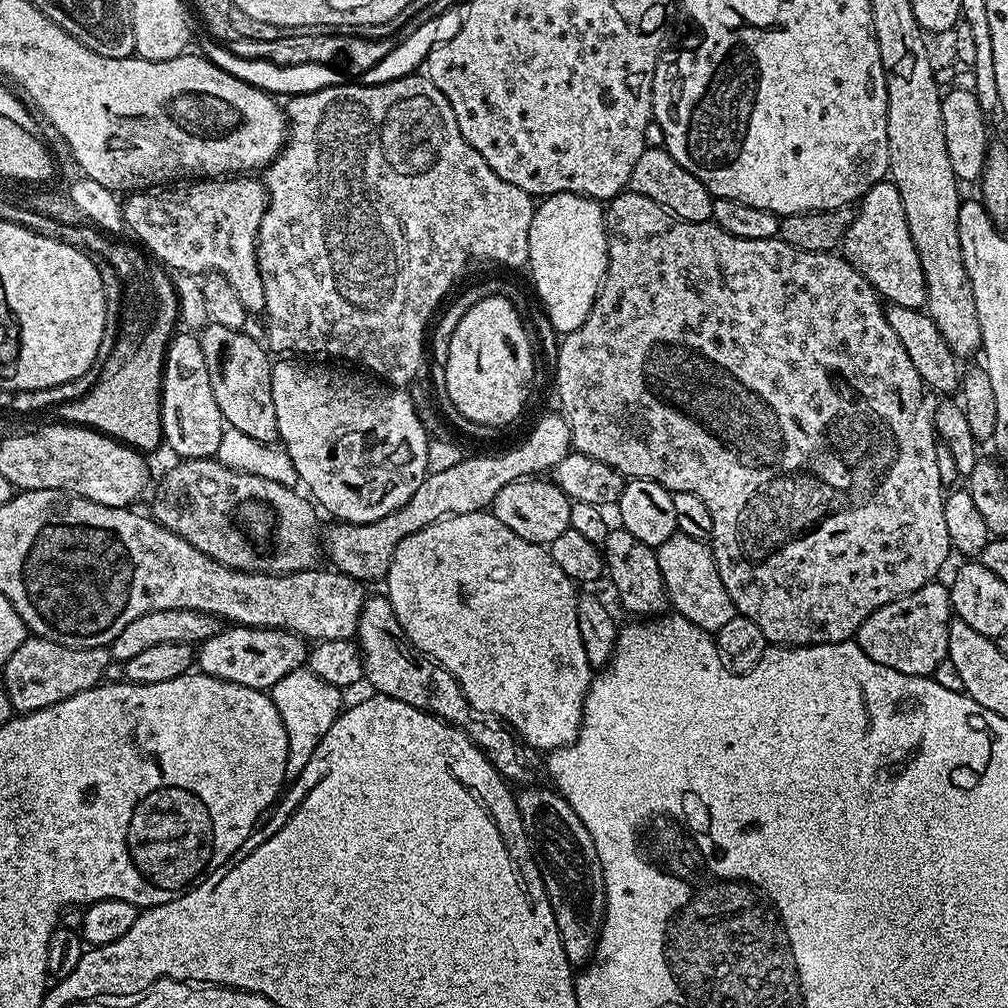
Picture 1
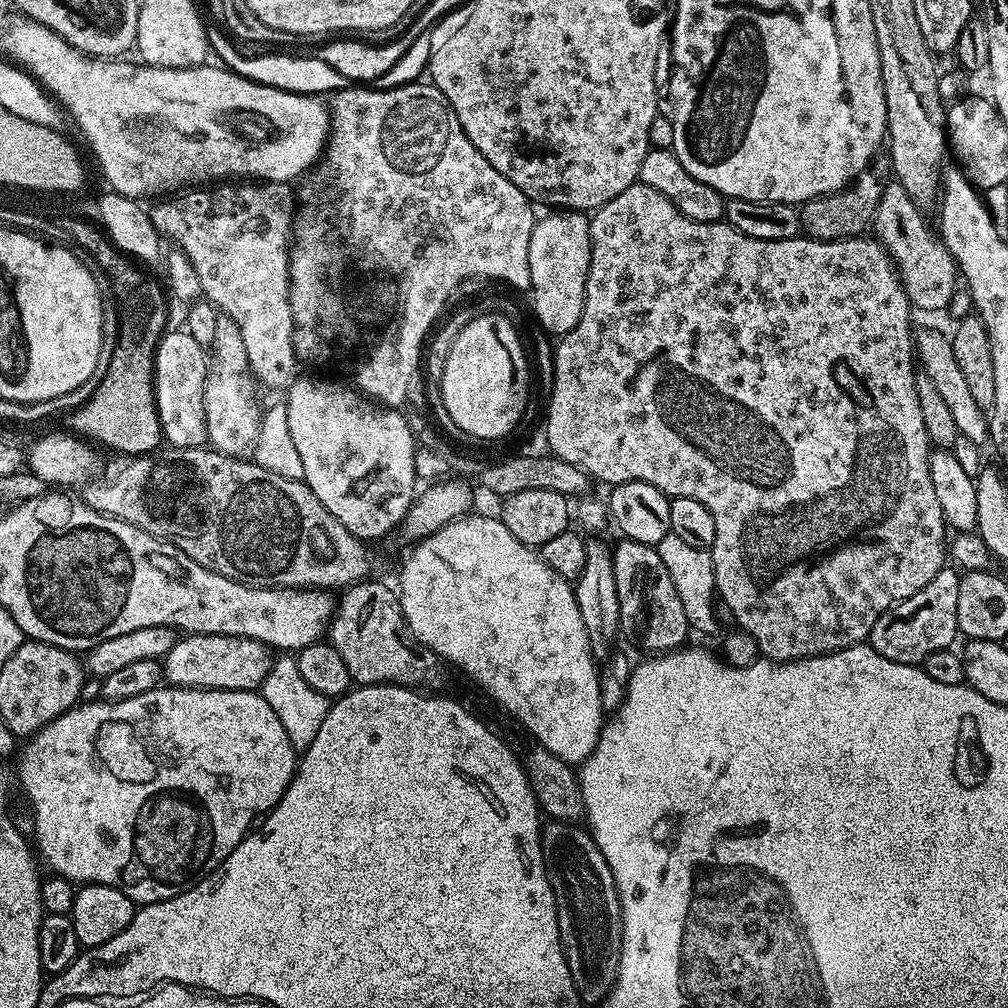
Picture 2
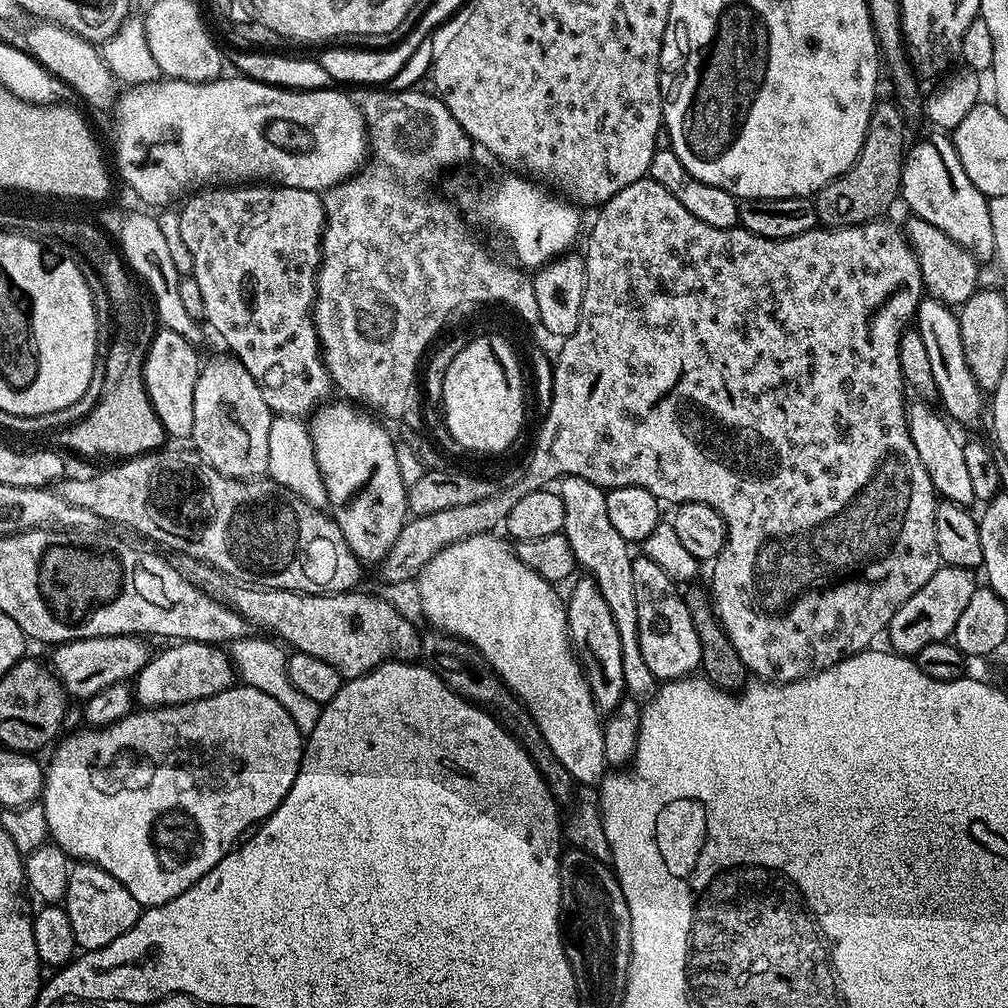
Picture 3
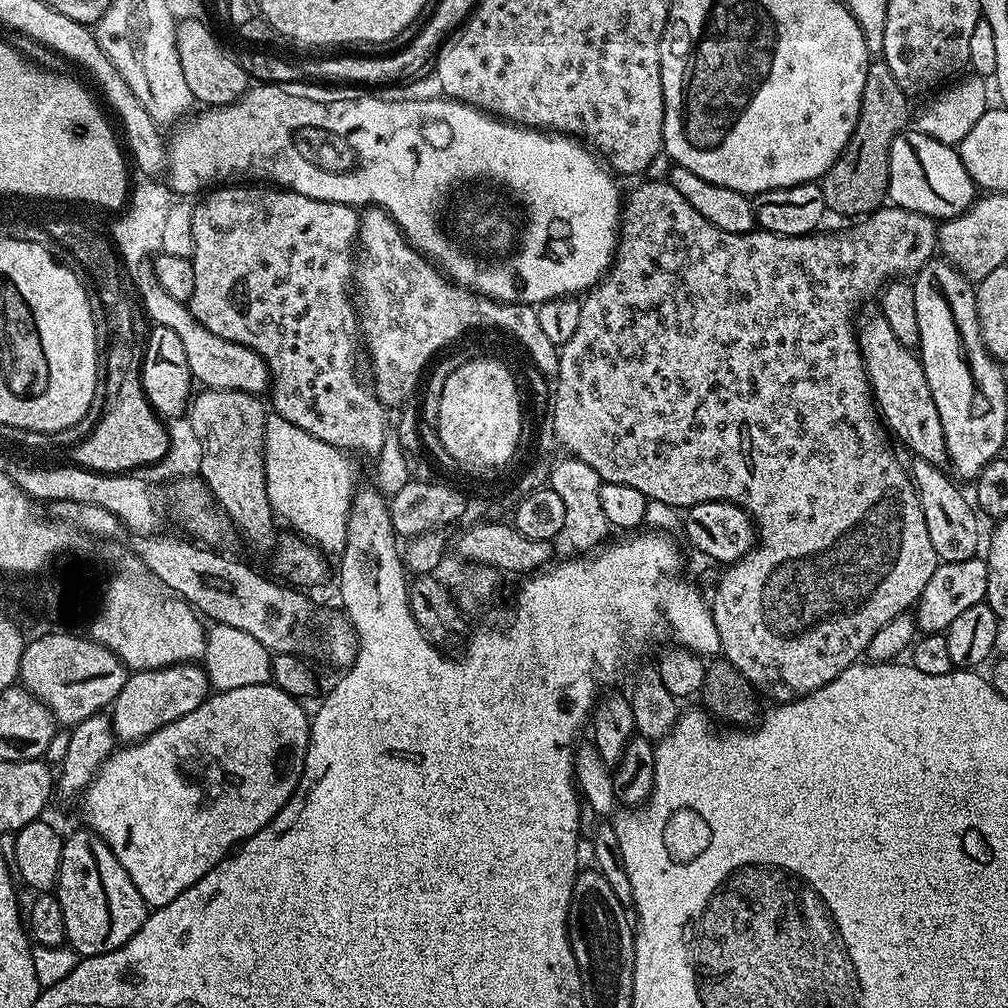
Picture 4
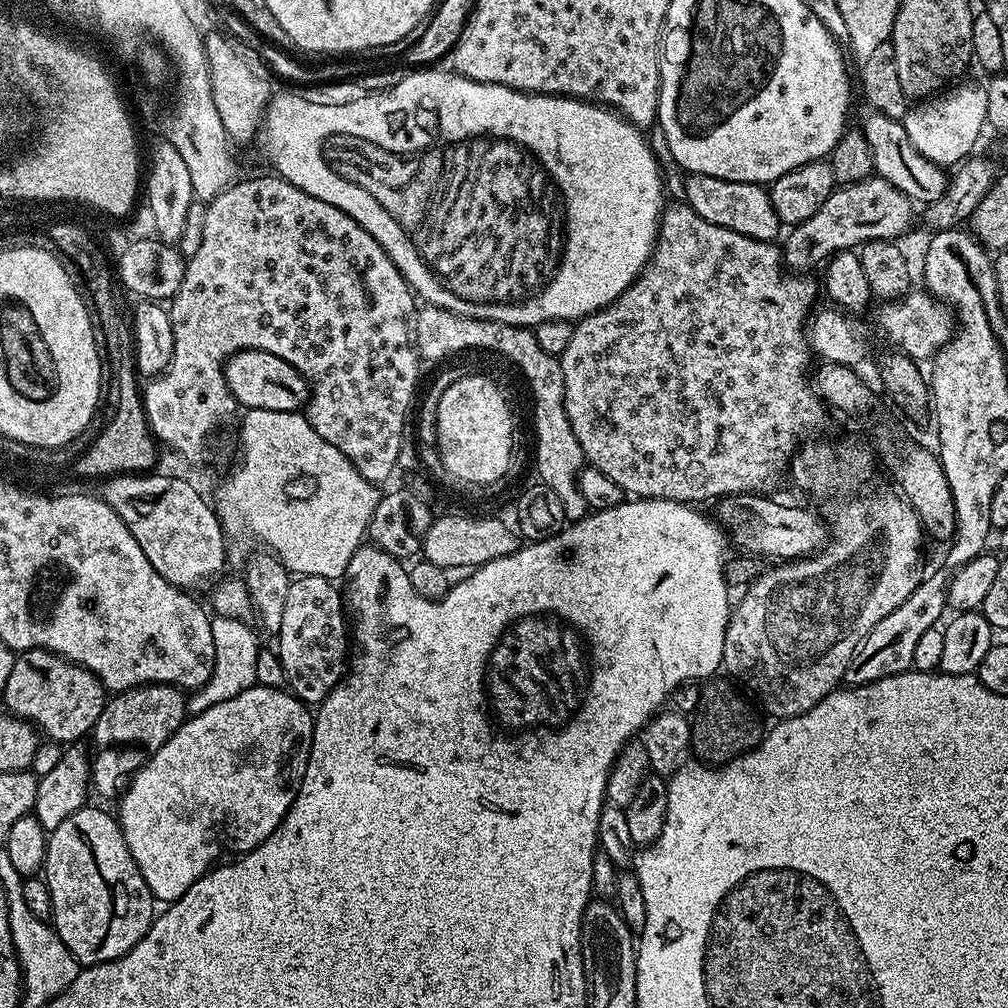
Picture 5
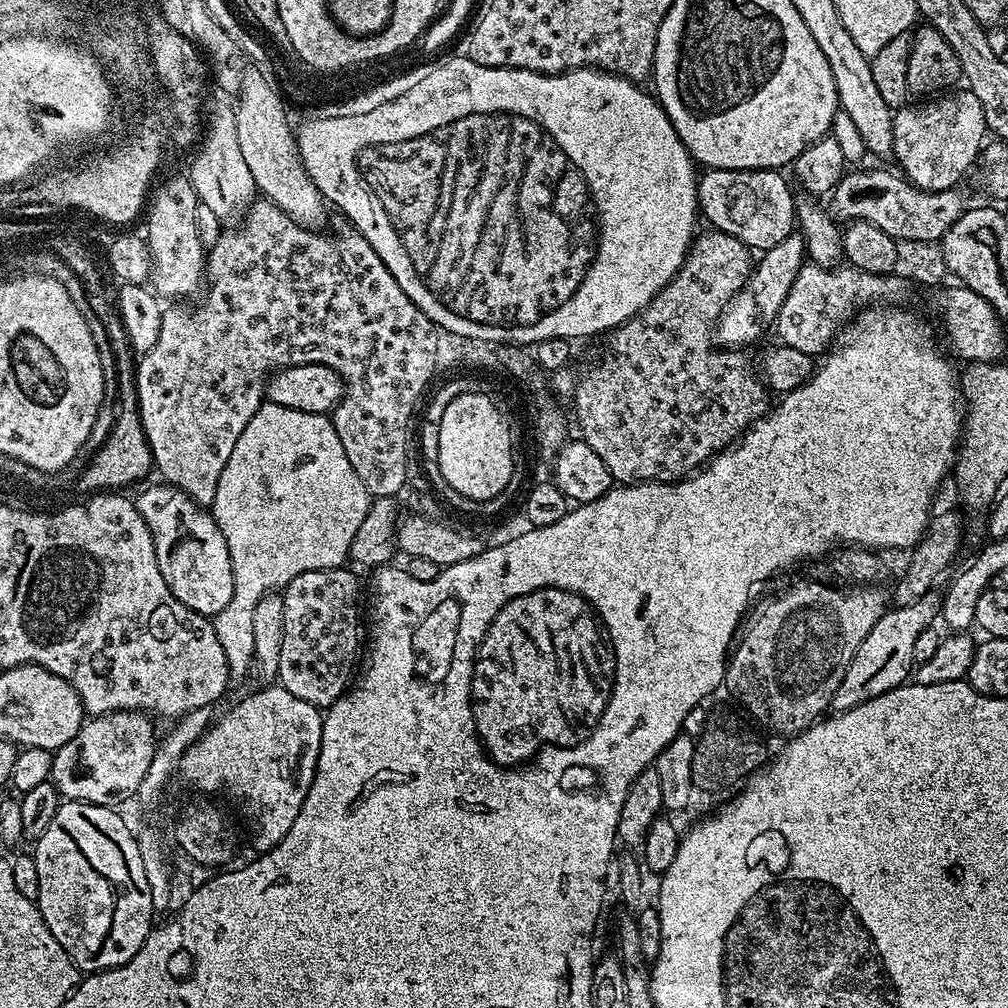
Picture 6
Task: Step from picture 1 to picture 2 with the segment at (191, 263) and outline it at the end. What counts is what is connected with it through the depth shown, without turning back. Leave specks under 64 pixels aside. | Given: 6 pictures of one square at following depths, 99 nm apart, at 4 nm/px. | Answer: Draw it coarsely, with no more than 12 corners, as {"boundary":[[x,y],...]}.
{"boundary":[[224,182],[150,208],[253,377],[298,378],[294,192]]}

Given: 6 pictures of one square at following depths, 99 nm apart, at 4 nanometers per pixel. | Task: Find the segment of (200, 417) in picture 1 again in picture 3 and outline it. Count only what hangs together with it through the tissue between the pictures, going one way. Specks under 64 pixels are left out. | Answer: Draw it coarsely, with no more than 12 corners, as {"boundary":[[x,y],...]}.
{"boundary":[[161,327],[144,385],[169,437],[191,437],[197,345]]}

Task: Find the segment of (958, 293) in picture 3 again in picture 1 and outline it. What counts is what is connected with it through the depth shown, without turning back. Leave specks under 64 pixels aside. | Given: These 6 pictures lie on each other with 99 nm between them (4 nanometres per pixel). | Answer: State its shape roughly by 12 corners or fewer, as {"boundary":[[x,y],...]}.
{"boundary":[[879,180],[859,201],[842,255],[888,304],[928,291],[902,194]]}

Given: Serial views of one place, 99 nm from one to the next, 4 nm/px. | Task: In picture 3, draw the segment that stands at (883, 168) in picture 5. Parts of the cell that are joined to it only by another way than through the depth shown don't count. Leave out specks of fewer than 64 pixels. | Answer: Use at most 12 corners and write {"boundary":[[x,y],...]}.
{"boundary":[[951,139],[907,149],[900,196],[977,258],[995,250],[989,197]]}

